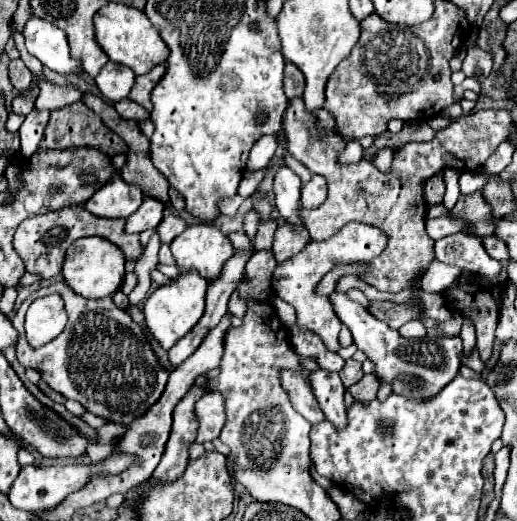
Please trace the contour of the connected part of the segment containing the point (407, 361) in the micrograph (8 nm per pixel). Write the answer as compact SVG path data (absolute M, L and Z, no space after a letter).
M331 294L329 300L333 302L333 308L341 322L351 330L355 346L367 354L367 360L373 362L373 374L377 376L377 380L381 384L389 384L393 394L413 400L429 400L459 374L463 354L461 338L449 338L443 334L403 338L397 330L371 316L361 304L351 302L345 294Z

